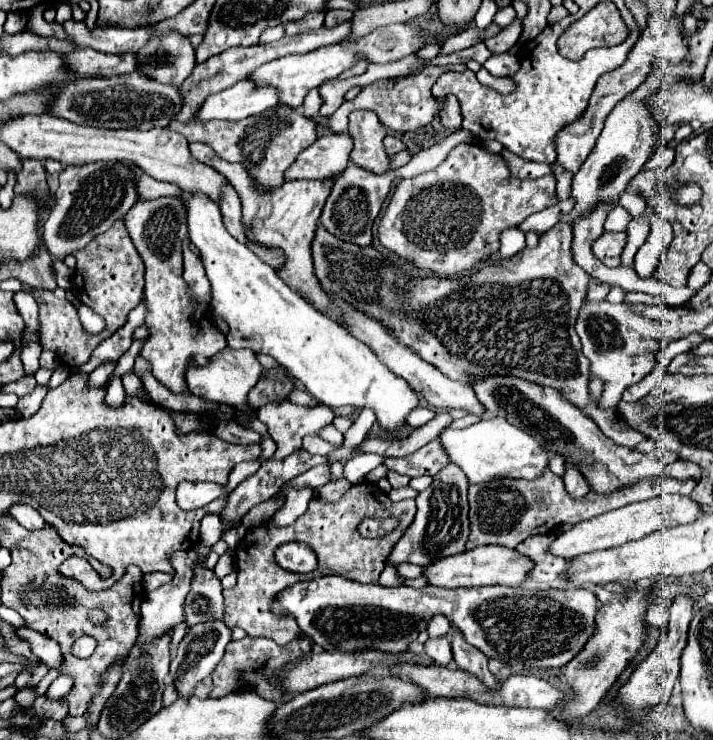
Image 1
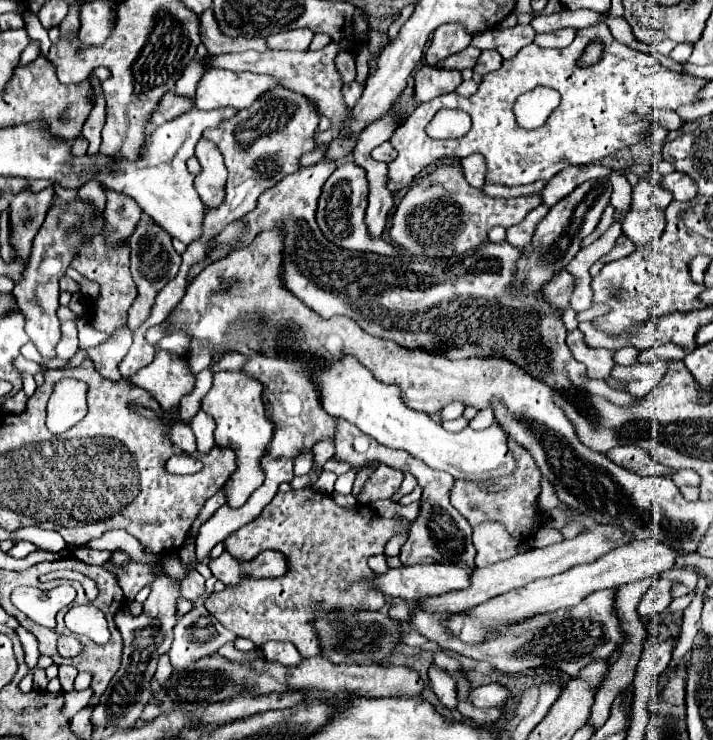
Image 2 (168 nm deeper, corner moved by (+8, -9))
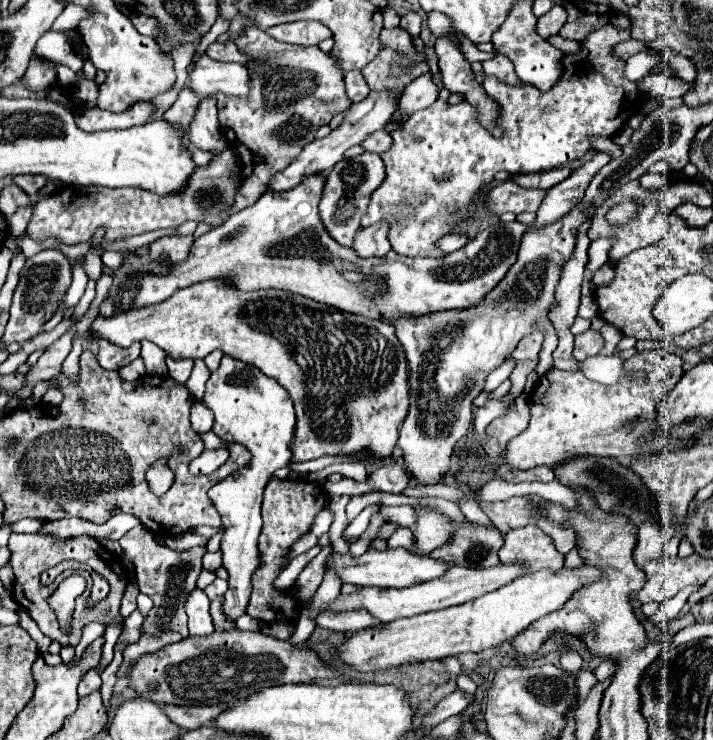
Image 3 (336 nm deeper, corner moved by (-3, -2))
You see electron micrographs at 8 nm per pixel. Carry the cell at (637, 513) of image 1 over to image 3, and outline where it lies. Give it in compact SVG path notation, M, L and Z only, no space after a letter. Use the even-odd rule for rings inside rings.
M501 564L495 568L463 568L463 566L453 566L451 570L447 570L443 576L435 578L435 580L427 580L409 588L371 588L371 586L361 586L357 592L353 594L339 594L331 604L327 604L325 610L331 612L345 612L345 610L367 610L373 618L381 620L381 622L393 622L397 618L409 618L409 616L417 616L423 612L431 612L431 610L443 610L449 606L457 606L457 604L465 604L467 600L475 600L487 592L493 592L497 588L501 588L503 584L515 580L517 576L523 574L523 568L519 564Z

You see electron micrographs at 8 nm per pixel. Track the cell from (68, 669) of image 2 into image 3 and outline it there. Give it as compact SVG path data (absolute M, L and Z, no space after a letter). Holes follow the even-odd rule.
M91 670L85 676L85 688L79 688L79 696L89 696L91 692L101 688L101 674L97 670Z

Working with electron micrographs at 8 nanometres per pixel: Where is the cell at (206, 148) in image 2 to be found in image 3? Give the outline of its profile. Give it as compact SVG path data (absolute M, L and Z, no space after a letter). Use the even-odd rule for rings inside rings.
M213 96L199 100L199 108L193 116L193 122L189 126L187 136L195 148L213 150L213 154L219 154L221 150L225 150L229 146L227 138L223 136L223 132L219 128L217 102Z

